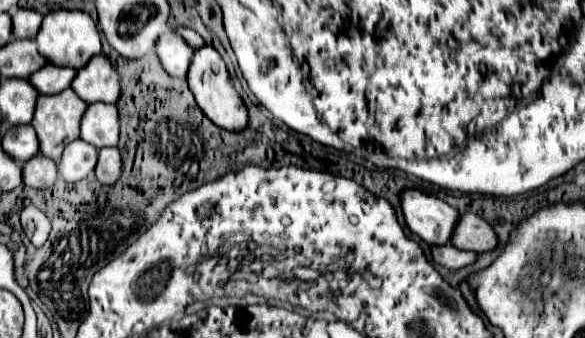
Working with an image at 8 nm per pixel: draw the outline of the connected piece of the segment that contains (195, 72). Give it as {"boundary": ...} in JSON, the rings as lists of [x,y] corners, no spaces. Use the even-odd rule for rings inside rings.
{"boundary":[[[206,45],[194,53],[194,59],[192,59],[192,65],[188,71],[188,85],[196,97],[198,107],[202,109],[202,113],[208,119],[212,119],[214,125],[218,125],[226,131],[244,131],[248,127],[248,109],[246,109],[242,97],[232,87],[226,65],[214,47]]]}

